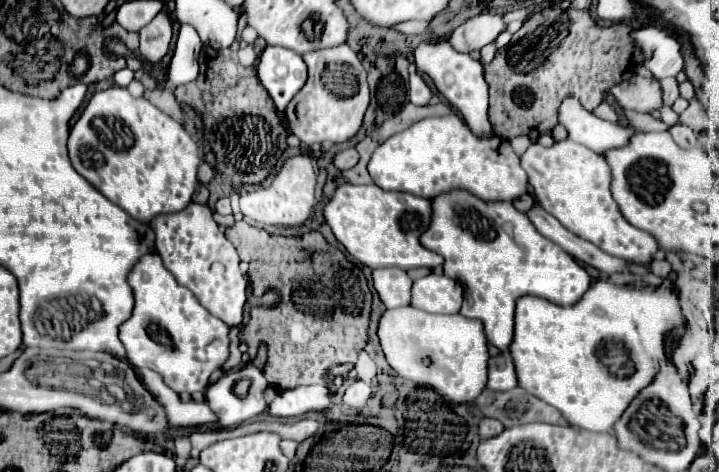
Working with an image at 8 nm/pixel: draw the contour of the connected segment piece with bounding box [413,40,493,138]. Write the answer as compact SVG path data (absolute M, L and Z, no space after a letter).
M447 40L441 42L423 42L415 48L415 66L419 72L427 74L433 80L433 86L439 94L443 94L451 106L457 108L460 116L477 136L493 136L489 118L487 118L487 82L483 78L481 62L473 60L469 54L461 54L451 48Z

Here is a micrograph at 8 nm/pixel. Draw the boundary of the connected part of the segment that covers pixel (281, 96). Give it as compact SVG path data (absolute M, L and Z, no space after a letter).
M267 46L259 56L257 78L275 102L279 112L303 88L307 80L307 66L299 54L283 46Z

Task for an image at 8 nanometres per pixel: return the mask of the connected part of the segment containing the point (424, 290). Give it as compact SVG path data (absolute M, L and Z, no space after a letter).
M429 274L413 282L411 288L413 308L433 314L455 314L459 312L461 302L463 302L463 288L459 286L459 282L447 276Z

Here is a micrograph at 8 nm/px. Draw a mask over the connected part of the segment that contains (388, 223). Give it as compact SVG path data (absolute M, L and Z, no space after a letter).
M341 184L337 190L335 190L335 194L333 194L333 198L325 204L325 208L323 208L323 216L325 216L325 222L329 224L329 228L331 228L331 232L335 234L335 238L345 246L345 250L351 254L351 256L359 260L361 264L365 264L365 266L369 266L372 269L372 279L373 279L373 270L377 270L377 268L383 268L383 266L397 266L397 268L403 268L403 270L409 270L409 268L419 268L419 266L441 266L443 264L443 258L439 256L439 254L435 254L435 252L431 252L431 250L427 250L427 248L423 248L421 244L419 244L419 236L421 236L421 232L423 230L427 230L427 226L429 226L429 216L431 216L431 202L429 200L425 200L425 198L419 198L419 196L415 196L415 194L409 194L409 192L385 192L385 190L381 190L379 186L375 186L375 184L369 184L369 186L353 186L353 184Z

